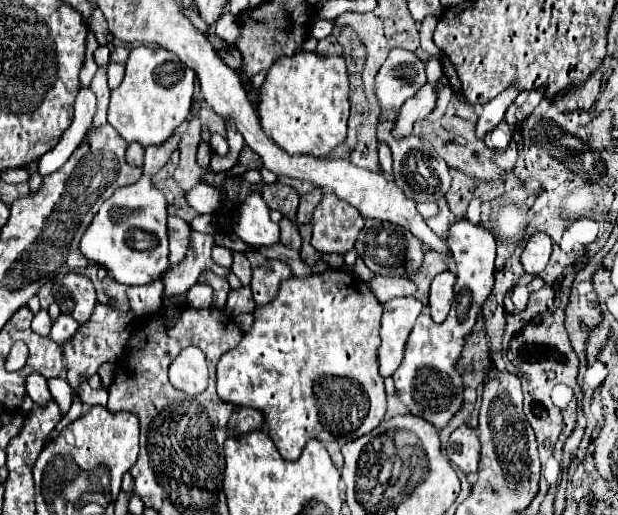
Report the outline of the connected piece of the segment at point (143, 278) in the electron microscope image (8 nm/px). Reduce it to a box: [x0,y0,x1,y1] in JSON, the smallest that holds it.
[80,123,186,285]

